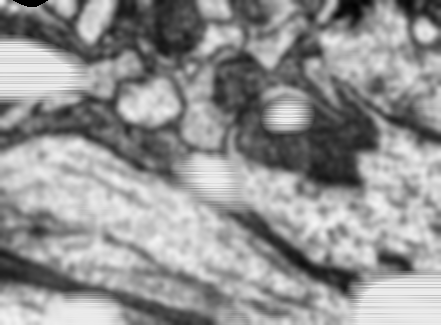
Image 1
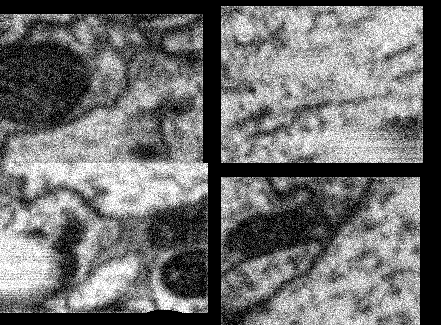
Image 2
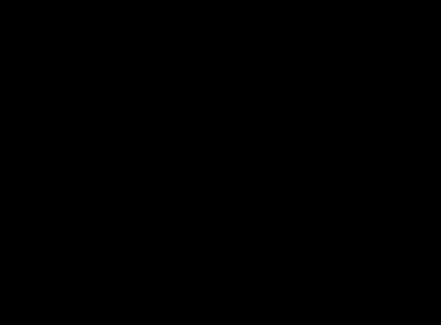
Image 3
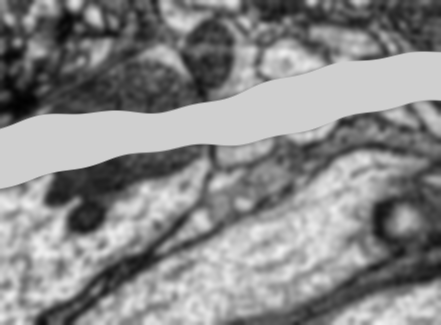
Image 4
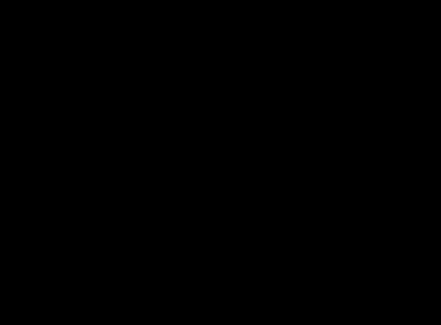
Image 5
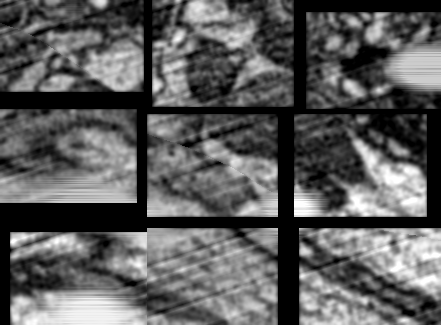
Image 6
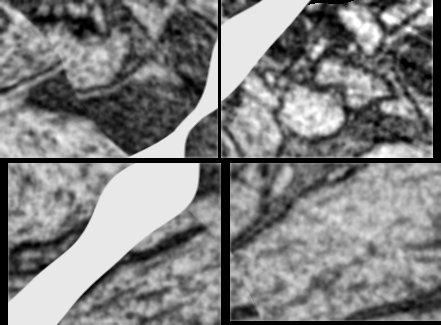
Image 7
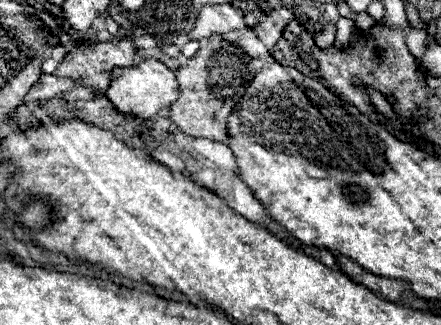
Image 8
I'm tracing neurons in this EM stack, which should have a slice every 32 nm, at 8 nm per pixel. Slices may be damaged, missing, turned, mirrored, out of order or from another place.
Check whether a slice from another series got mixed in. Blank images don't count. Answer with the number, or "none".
2

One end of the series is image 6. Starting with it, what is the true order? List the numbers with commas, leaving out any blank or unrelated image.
6, 4, 8, 1, 7

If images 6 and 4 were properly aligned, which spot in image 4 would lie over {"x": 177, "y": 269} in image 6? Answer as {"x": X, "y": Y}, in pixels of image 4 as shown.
{"x": 272, "y": 281}

